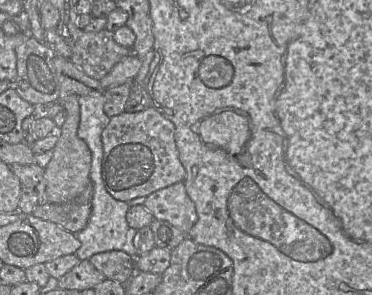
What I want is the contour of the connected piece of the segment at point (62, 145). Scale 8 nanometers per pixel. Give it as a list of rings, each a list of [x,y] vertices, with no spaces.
[[[70,95],[63,101],[66,120],[59,129],[59,140],[53,149],[53,156],[44,168],[47,202],[68,203],[76,199],[90,186],[92,155],[88,145],[78,137],[80,106],[78,95]]]

